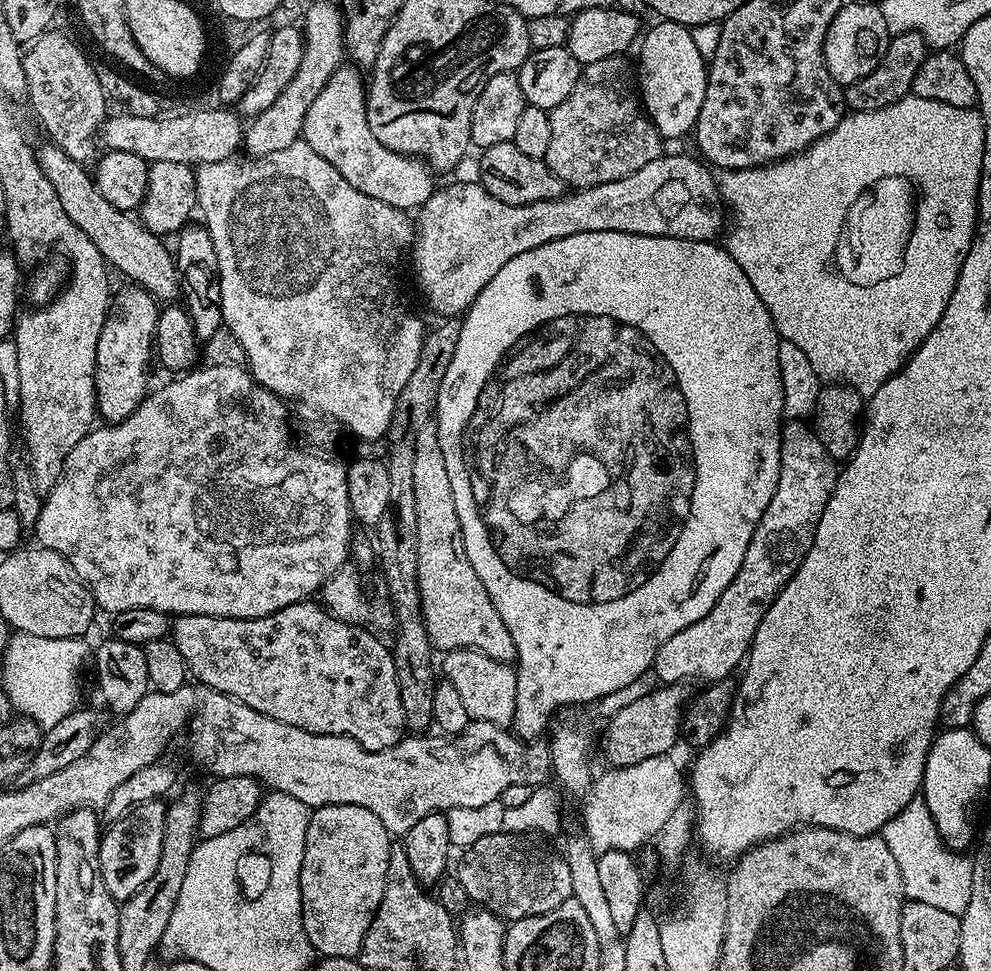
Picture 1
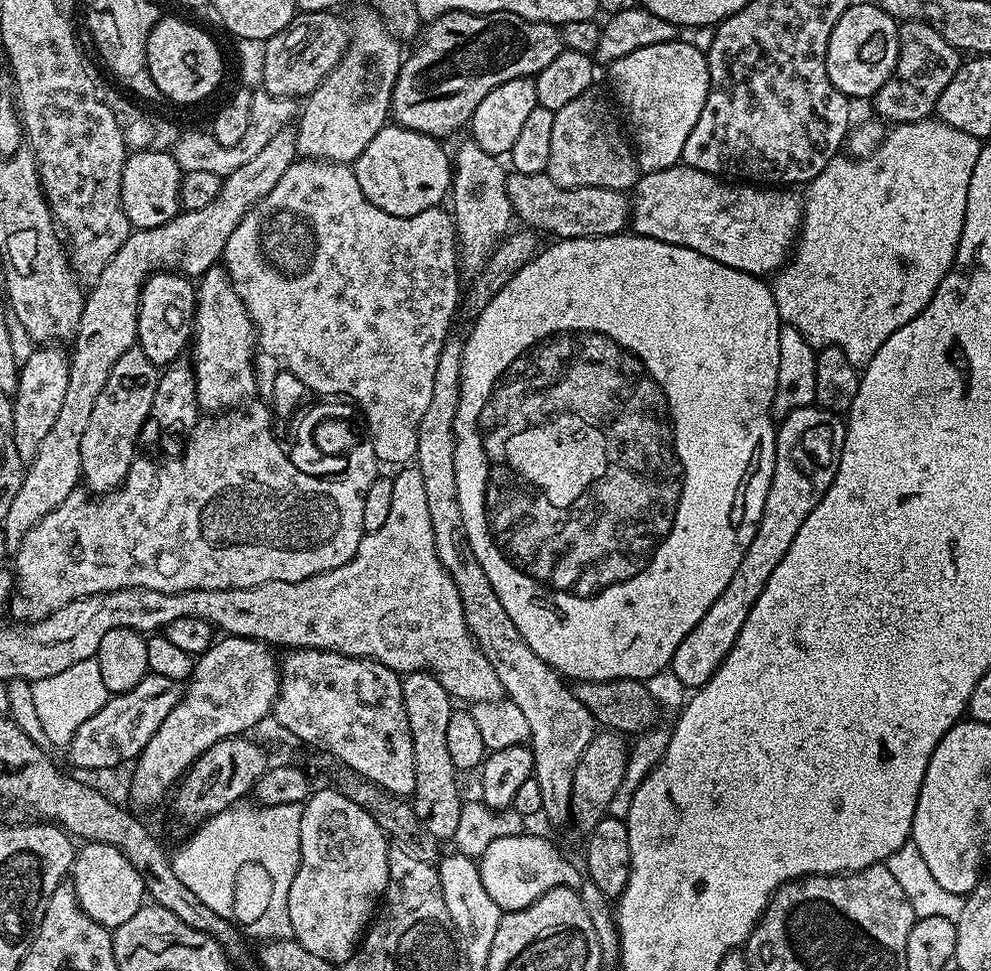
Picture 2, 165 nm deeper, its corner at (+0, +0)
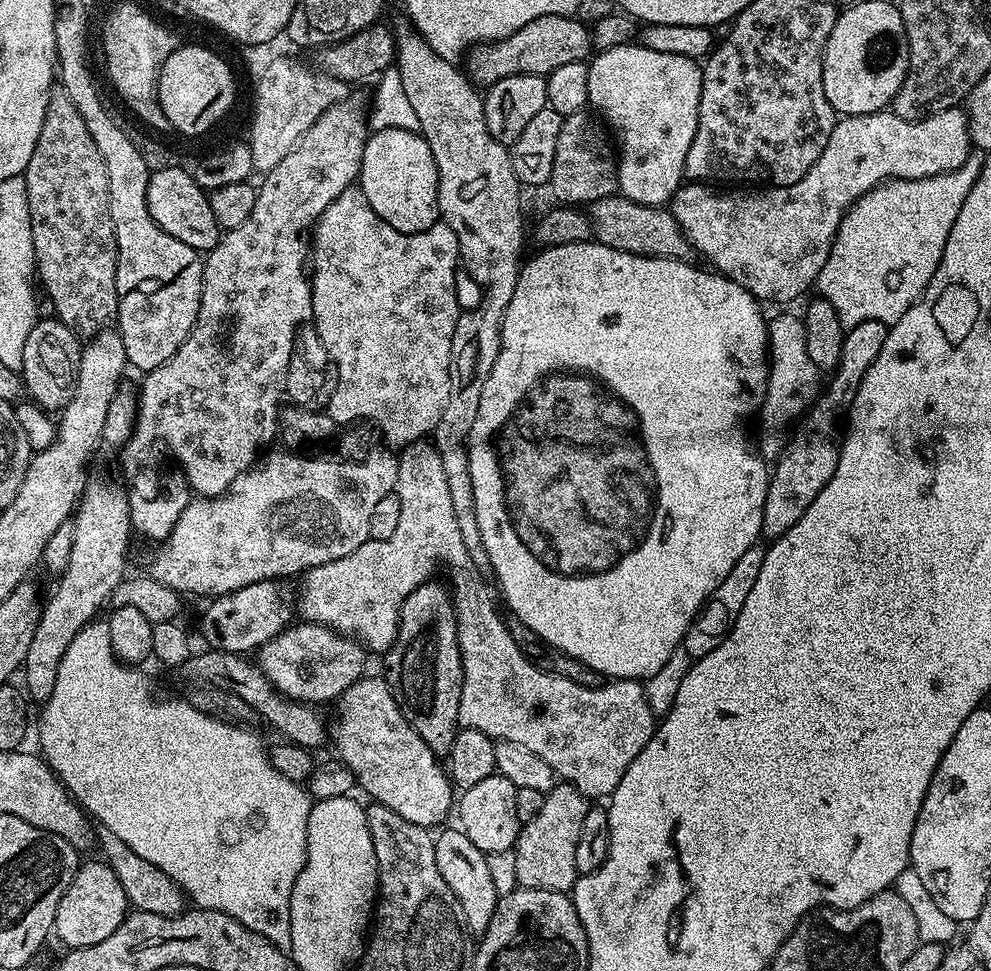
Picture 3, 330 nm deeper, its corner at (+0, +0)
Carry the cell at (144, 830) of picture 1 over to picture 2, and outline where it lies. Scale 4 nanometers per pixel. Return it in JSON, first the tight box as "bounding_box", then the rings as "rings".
{"bounding_box":[70,842,146,930],"rings":[[[88,842],[83,847],[81,852],[79,849],[75,853],[72,861],[70,883],[75,887],[82,910],[86,910],[86,914],[90,914],[90,918],[94,918],[94,922],[98,922],[104,928],[114,930],[118,926],[122,926],[122,922],[128,921],[133,914],[138,914],[138,910],[145,905],[146,893],[142,874],[134,868],[130,858],[126,858],[126,854],[122,854],[122,850],[118,850],[112,844]]]}

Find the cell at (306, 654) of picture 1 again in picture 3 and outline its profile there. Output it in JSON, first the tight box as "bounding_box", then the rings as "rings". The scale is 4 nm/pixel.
{"bounding_box":[330,674,454,830],"rings":[[[365,674],[360,680],[354,682],[340,696],[336,712],[336,729],[331,729],[330,736],[336,739],[335,755],[344,761],[344,765],[356,776],[357,785],[375,803],[390,806],[394,814],[402,814],[406,822],[414,822],[418,826],[429,830],[435,829],[435,824],[443,825],[448,811],[454,808],[454,785],[442,763],[422,738],[418,738],[418,730],[410,726],[410,722],[402,714],[394,694],[390,690],[387,680],[379,675]]]}

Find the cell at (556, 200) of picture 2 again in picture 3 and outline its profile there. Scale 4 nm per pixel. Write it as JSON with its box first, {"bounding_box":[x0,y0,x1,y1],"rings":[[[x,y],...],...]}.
{"bounding_box":[587,194,690,257],"rings":[[[622,194],[596,200],[587,209],[592,221],[592,234],[595,243],[605,244],[614,250],[622,250],[635,256],[674,256],[687,257],[690,252],[688,239],[673,218],[667,207],[654,204],[640,204],[637,200]]]}

